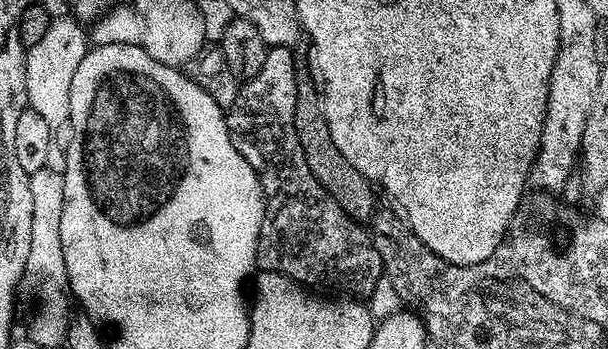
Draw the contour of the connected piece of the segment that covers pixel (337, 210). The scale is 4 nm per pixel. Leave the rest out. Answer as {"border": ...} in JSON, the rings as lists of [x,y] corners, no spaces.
{"border":[[[270,46],[258,76],[247,79],[237,89],[234,104],[226,110],[230,144],[234,144],[242,160],[254,168],[260,187],[264,189],[264,219],[256,245],[256,266],[260,270],[285,274],[293,282],[308,288],[329,286],[332,290],[341,290],[344,296],[367,296],[382,277],[384,265],[378,256],[378,248],[374,248],[371,233],[361,223],[349,218],[338,200],[314,180],[314,172],[310,172],[306,156],[302,156],[302,144],[298,144],[294,128],[297,96],[295,53],[287,46]]]}

